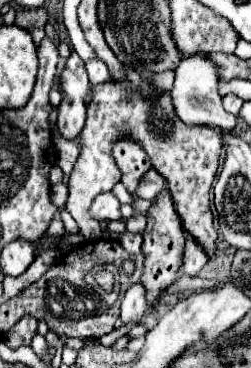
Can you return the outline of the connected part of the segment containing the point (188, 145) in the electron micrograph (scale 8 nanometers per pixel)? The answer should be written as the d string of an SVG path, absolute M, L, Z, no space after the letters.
M117 82L93 86L93 100L87 106L85 128L75 138L81 152L69 178L67 210L77 220L85 240L103 238L100 223L89 218L87 210L91 206L91 200L99 192L111 190L121 180L121 170L111 158L111 148L113 142L119 142L121 138L131 138L131 142L137 142L149 154L153 168L163 178L167 178L171 196L175 200L177 212L183 220L183 228L187 230L187 234L193 236L207 250L209 256L213 256L217 232L213 228L213 214L209 210L209 192L219 168L219 156L223 150L223 130L215 126L185 126L173 110L173 100L169 98L169 92L151 92L143 96L137 90L131 96L121 98L125 96L123 92L123 86Z

